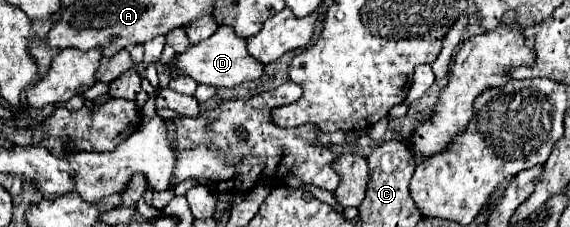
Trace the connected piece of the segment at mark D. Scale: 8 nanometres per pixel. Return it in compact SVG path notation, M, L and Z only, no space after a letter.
M226 25L218 27L218 31L212 37L208 37L196 45L190 45L190 49L186 53L180 53L176 57L176 61L172 65L168 65L170 77L188 75L196 83L204 83L204 85L212 85L212 87L220 87L220 85L234 87L234 85L240 85L244 81L254 81L262 75L262 71L264 71L264 65L248 55L246 39L238 37Z

